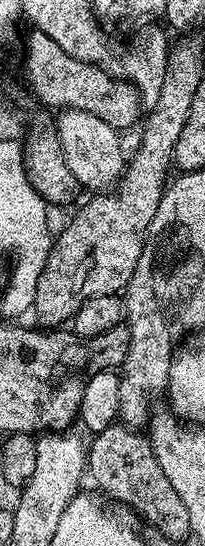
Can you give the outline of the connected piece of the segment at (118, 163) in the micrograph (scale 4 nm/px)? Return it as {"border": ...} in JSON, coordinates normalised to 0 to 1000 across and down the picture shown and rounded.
{"border":[[[317,198],[268,214],[273,244],[293,247],[293,266],[322,304],[341,319],[361,319],[376,339],[395,346],[434,344],[434,353],[507,355],[561,346],[605,321],[615,278],[585,266],[590,244],[537,233],[498,216],[459,216],[459,209],[405,205],[376,198]]]}

